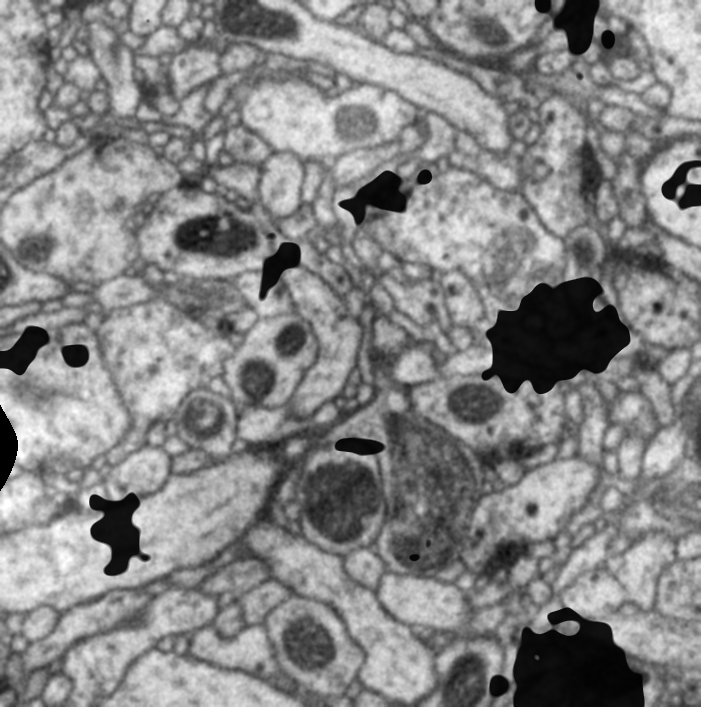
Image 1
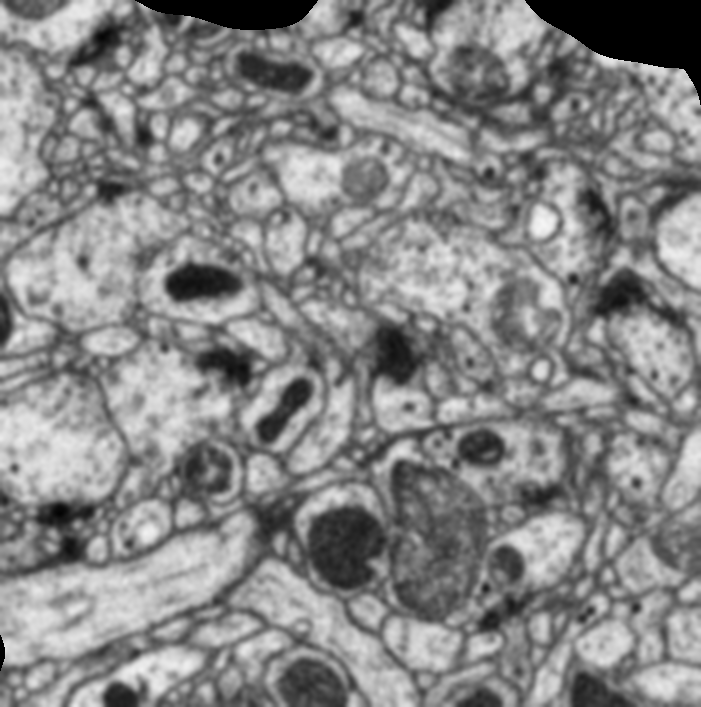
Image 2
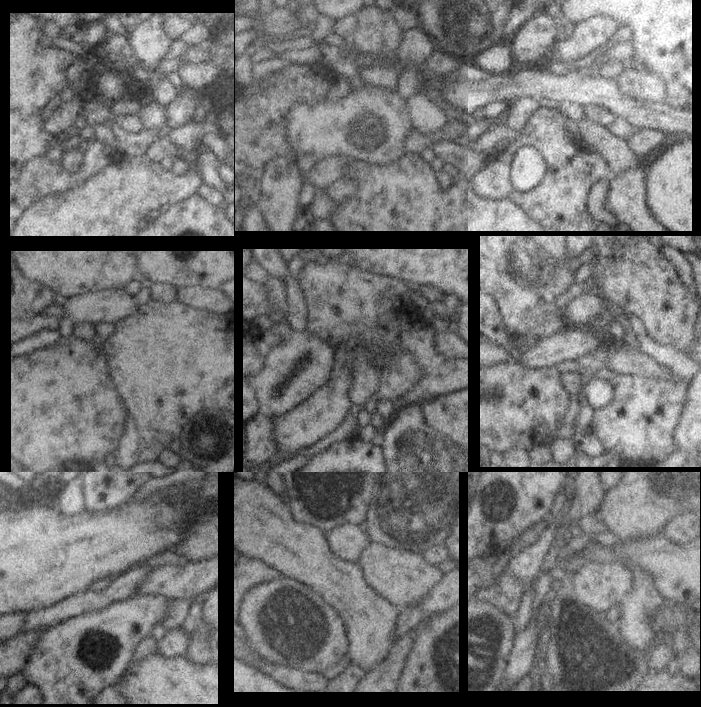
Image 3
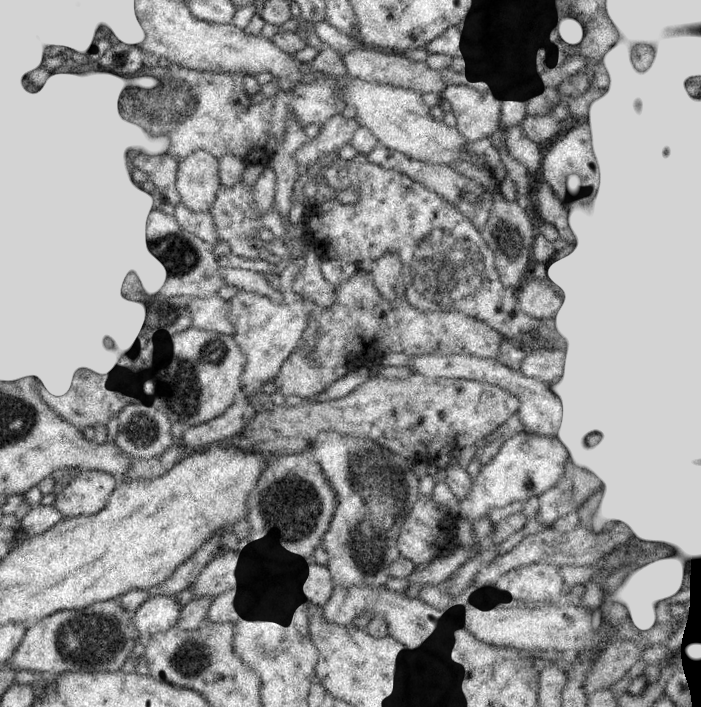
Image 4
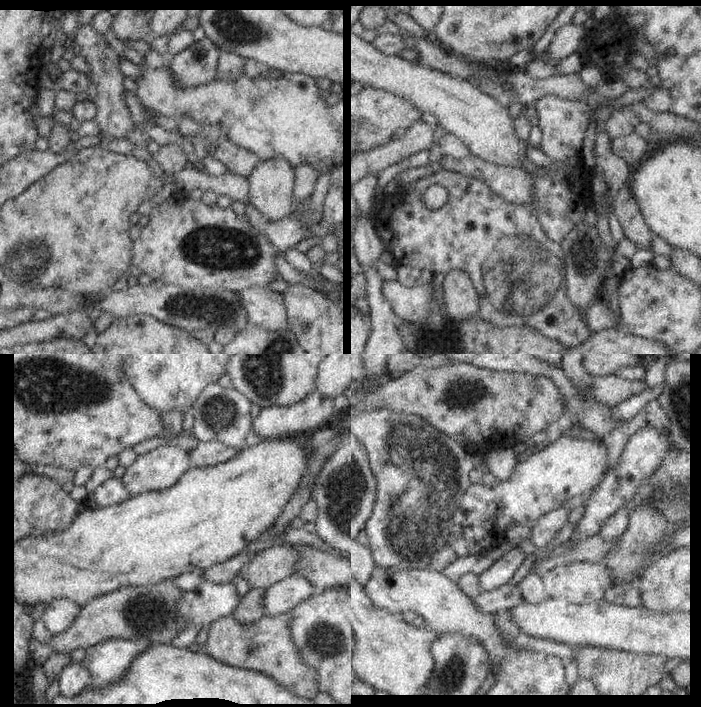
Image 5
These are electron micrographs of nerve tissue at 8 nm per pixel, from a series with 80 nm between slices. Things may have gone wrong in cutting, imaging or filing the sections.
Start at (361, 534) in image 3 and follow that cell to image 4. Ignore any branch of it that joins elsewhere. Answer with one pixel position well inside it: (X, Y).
(315, 581)

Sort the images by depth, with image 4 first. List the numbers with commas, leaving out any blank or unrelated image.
4, 5, 1, 2, 3

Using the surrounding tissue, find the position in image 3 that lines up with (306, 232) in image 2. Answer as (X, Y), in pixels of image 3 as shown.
(302, 177)

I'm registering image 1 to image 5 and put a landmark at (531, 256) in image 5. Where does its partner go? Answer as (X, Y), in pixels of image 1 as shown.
(532, 251)

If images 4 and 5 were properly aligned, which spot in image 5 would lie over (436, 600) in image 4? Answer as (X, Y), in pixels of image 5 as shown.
(476, 592)

